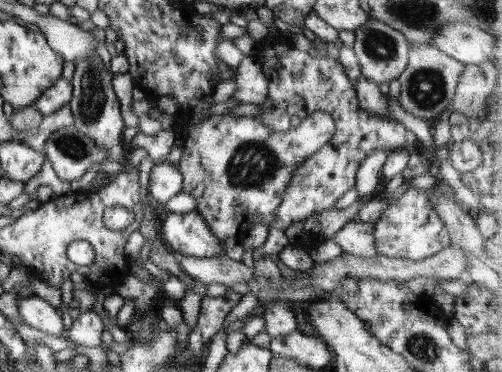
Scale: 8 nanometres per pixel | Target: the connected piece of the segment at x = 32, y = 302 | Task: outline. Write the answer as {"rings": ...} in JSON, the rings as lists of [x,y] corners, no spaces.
{"rings":[[[36,294],[27,297],[18,295],[18,308],[24,322],[29,326],[51,336],[62,336],[64,330],[62,316],[43,298]]]}

